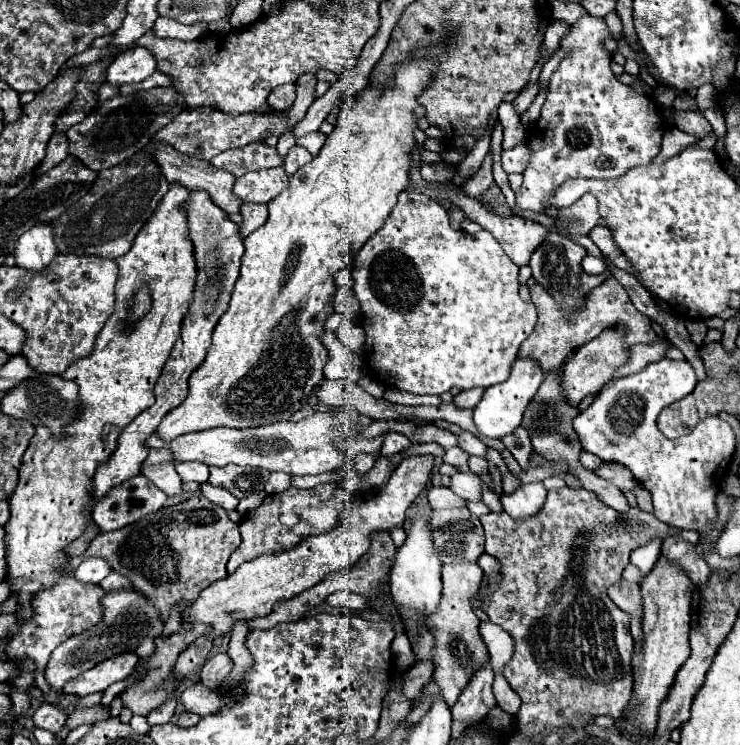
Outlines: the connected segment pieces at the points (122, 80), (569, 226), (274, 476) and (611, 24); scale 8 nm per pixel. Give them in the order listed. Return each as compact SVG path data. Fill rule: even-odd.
M134 47L110 65L108 69L108 83L110 85L126 85L126 83L140 83L148 75L156 71L156 59L146 47Z
M590 193L582 195L574 205L570 207L562 207L558 209L558 213L554 215L554 225L568 233L570 237L576 235L588 235L592 227L598 225L600 215L598 215L598 199Z
M272 472L266 481L266 493L282 493L286 491L292 483L292 477L284 472Z
M610 13L610 15L604 17L604 21L606 21L606 25L608 25L610 35L618 41L618 39L622 37L622 23L620 23L620 17L618 17L616 13Z

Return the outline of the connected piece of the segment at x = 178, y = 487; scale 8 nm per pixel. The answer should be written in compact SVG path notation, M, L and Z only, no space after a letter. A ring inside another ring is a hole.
M160 463L160 465L146 465L140 471L150 479L158 489L162 489L166 495L182 495L182 481L176 475L176 469L172 463Z

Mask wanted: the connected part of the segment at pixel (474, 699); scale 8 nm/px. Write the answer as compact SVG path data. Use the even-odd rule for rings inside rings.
M488 665L478 673L474 673L470 683L458 697L456 705L452 707L452 719L464 723L466 727L472 727L484 721L490 709L496 705L496 699L492 693L492 681L494 681L494 673Z

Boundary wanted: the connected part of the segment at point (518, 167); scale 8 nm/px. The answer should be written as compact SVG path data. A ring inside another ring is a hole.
M526 143L516 145L508 151L502 151L502 169L507 174L523 173L526 161L528 161L528 153L530 151L528 151Z

